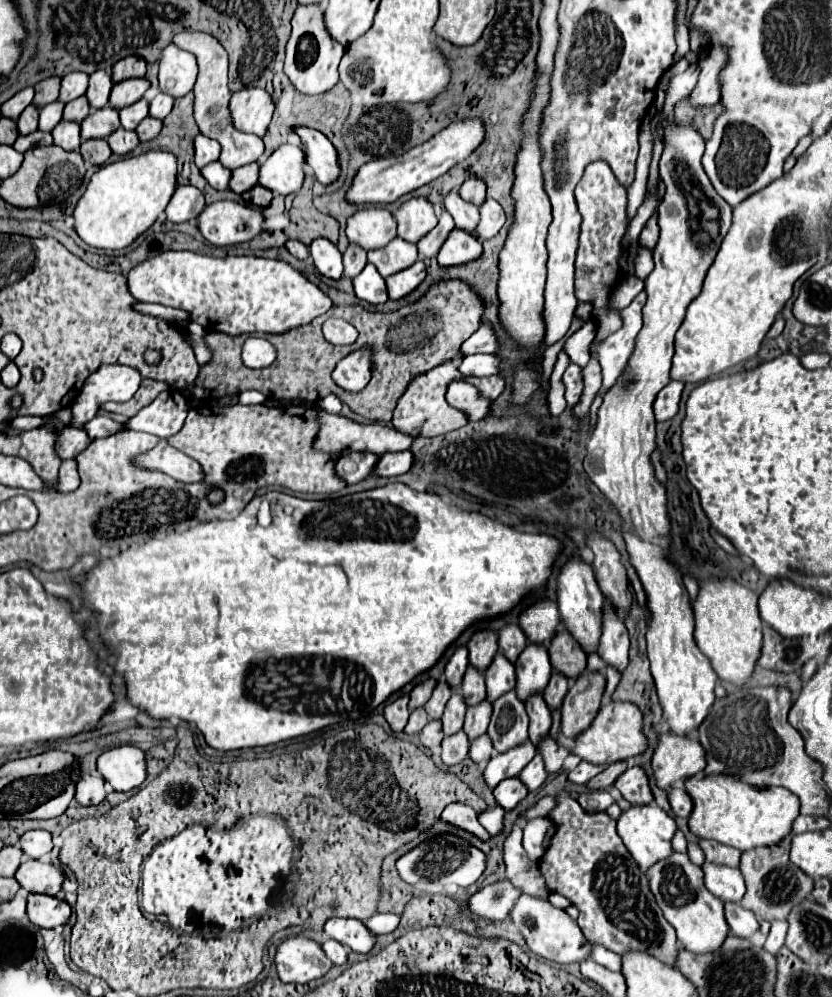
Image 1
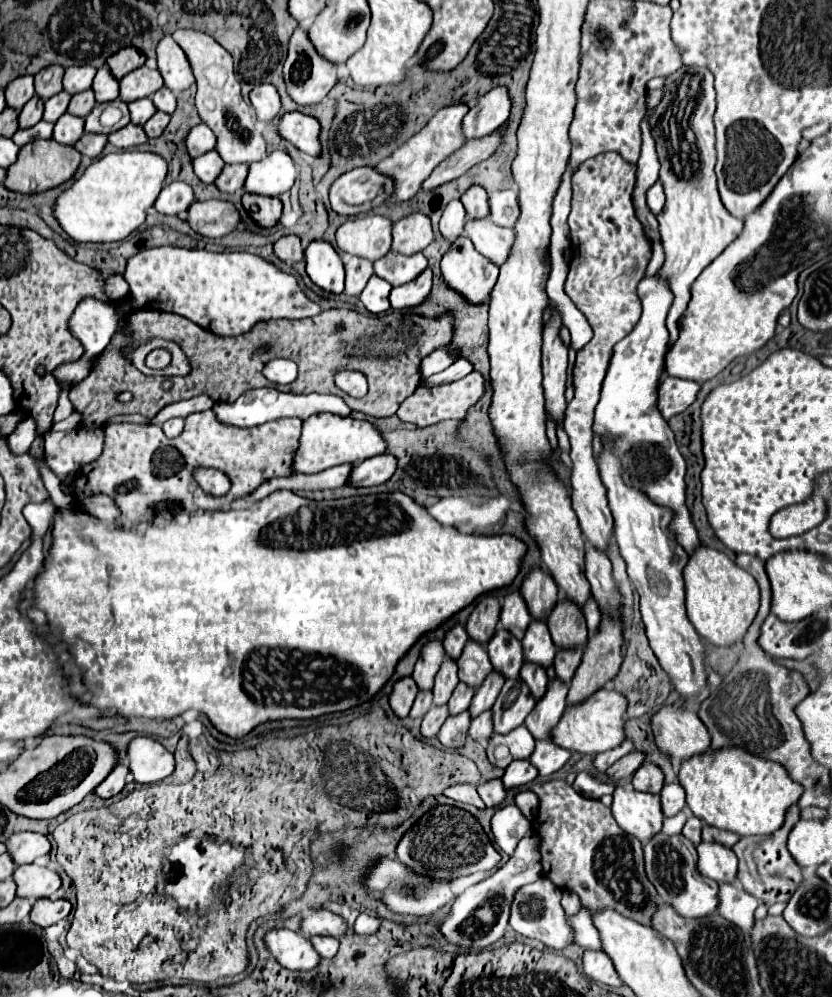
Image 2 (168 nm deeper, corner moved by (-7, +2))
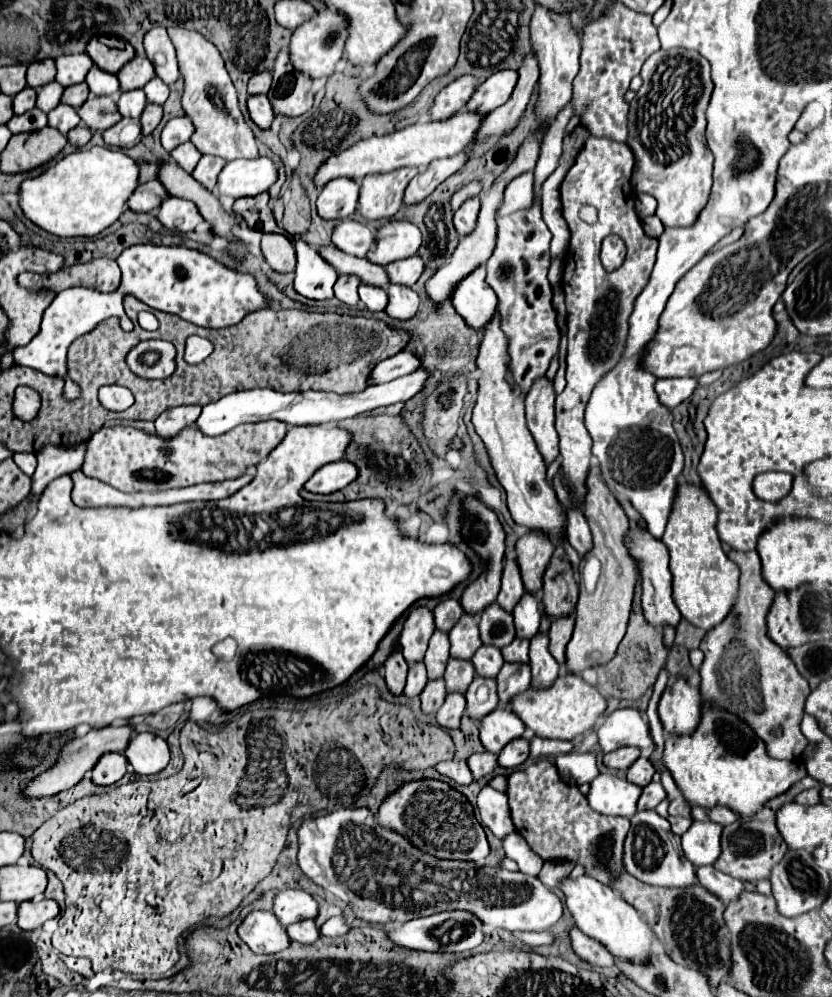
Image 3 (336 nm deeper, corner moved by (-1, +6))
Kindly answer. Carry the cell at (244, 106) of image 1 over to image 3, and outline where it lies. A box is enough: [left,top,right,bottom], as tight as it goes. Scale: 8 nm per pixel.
[248,72,272,96]

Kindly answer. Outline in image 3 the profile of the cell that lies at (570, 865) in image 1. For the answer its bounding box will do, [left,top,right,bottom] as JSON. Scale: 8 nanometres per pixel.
[506,760,630,888]

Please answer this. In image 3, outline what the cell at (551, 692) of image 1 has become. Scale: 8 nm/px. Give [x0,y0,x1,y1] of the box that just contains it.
[548,616,574,664]

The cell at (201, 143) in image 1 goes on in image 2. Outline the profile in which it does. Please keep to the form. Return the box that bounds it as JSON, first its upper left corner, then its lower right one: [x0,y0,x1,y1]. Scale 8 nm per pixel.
[186,122,216,156]

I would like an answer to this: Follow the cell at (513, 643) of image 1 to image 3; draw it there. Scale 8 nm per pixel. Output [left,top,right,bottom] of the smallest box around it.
[496,558,526,614]

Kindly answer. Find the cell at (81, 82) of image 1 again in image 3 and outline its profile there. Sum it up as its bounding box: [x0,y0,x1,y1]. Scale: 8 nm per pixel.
[56,54,92,88]

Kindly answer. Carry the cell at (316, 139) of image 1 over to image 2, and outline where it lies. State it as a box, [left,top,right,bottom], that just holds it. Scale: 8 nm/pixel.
[278,112,320,156]

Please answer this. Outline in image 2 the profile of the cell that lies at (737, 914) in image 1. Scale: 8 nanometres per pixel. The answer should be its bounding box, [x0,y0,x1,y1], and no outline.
[718,882,760,932]

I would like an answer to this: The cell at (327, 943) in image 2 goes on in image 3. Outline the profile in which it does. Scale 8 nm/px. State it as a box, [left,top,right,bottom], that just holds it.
[286,920,320,944]

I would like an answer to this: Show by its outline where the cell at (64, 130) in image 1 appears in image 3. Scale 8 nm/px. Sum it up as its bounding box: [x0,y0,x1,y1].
[48,104,80,134]

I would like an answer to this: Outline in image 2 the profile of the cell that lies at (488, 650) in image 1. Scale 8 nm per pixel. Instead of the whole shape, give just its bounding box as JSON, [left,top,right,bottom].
[466,594,500,644]

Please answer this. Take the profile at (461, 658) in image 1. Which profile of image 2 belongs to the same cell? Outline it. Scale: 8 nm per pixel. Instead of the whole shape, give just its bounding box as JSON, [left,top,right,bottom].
[444,624,468,660]

